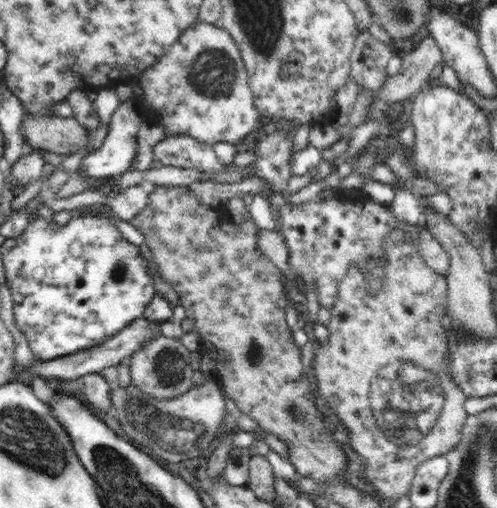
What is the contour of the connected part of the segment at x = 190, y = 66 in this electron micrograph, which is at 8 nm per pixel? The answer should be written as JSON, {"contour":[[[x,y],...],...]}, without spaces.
{"contour":[[[197,21],[180,35],[166,54],[145,69],[134,83],[142,88],[144,94],[140,107],[156,115],[158,125],[162,125],[167,136],[189,135],[211,146],[220,142],[235,145],[250,135],[261,116],[256,109],[240,50],[234,38],[216,24]]]}

